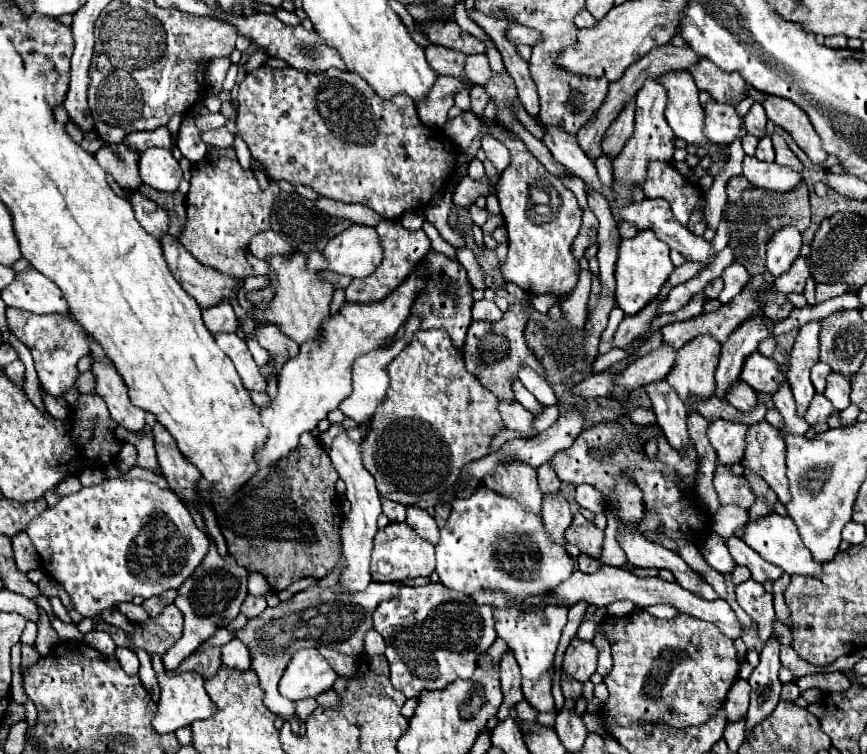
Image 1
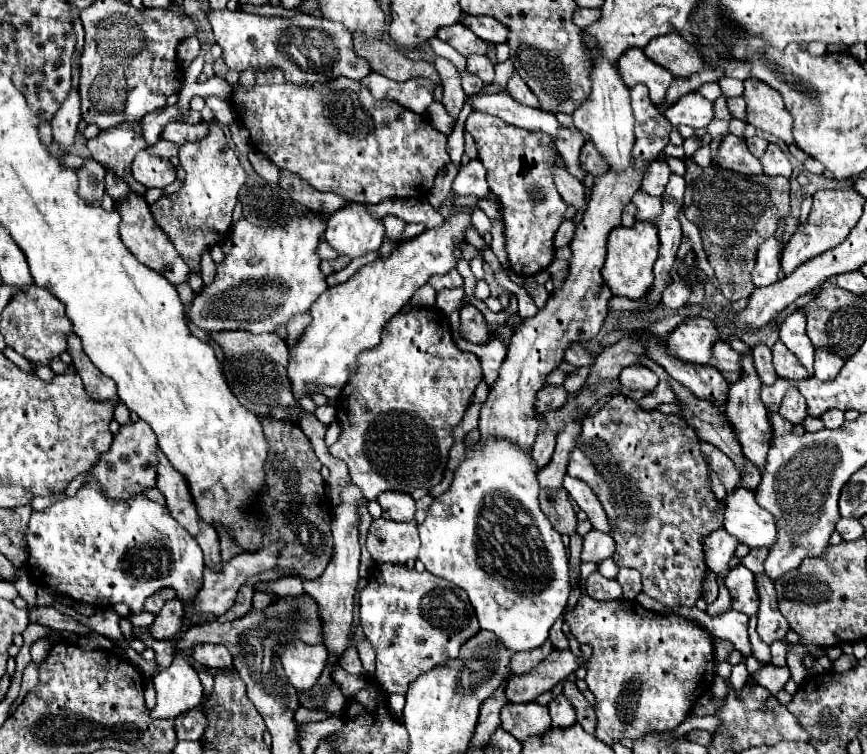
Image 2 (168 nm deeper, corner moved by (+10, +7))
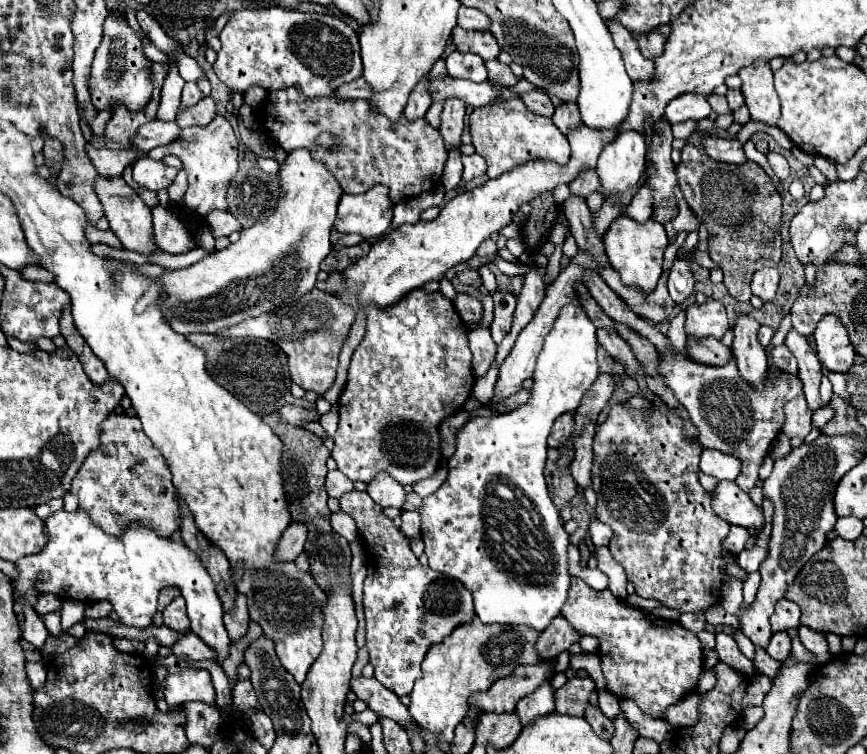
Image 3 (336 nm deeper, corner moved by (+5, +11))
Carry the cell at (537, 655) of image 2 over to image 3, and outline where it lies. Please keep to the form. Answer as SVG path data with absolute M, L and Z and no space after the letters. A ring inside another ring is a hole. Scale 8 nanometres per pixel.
M559 615L553 619L553 625L549 625L549 629L545 629L537 643L535 643L535 649L537 649L537 655L543 659L545 655L559 655L561 651L569 649L573 643L579 641L579 633Z

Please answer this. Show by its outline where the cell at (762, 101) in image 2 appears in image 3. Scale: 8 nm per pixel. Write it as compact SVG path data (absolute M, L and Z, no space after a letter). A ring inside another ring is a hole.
M755 61L755 65L741 69L739 77L743 81L741 91L745 105L751 111L751 119L765 125L777 125L781 119L781 105L773 87L773 71L769 63Z

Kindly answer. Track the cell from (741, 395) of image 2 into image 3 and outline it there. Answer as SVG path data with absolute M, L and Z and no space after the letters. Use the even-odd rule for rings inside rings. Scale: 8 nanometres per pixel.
M739 317L733 327L735 341L731 345L731 351L737 359L741 379L753 389L763 389L767 377L767 357L765 349L757 341L757 331L759 323L755 319Z

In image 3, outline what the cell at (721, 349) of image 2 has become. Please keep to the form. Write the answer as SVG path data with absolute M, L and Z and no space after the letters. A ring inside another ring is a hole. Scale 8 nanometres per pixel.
M707 337L705 341L687 341L687 349L689 357L697 363L703 365L713 365L713 367L721 367L731 359L731 349L725 347L719 339L715 337Z

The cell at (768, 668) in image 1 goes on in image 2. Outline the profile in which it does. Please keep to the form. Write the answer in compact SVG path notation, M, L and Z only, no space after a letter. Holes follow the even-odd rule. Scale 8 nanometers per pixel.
M760 577L756 581L758 595L760 595L760 609L758 609L758 635L764 643L780 641L786 637L790 625L778 609L776 603L776 589L768 577Z

